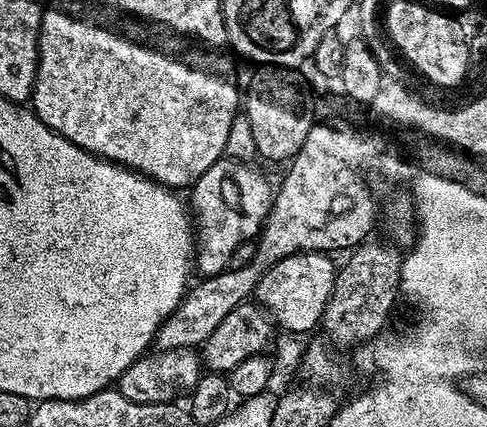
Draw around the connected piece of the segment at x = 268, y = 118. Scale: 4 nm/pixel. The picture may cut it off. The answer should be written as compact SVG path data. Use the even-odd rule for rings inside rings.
M269 69L258 71L261 72L249 83L249 96L246 99L244 96L243 114L247 121L251 121L257 155L273 163L284 164L293 160L299 149L303 149L303 141L307 141L307 133L312 129L315 119L305 119L305 111L301 111L301 98L306 95L296 95L292 89L273 91L274 72Z

